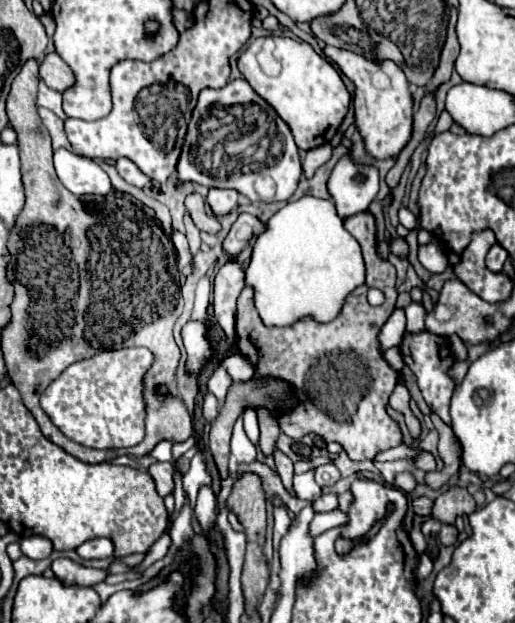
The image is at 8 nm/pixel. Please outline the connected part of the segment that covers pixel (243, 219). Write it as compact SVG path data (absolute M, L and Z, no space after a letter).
M242 213L242 215L236 219L236 223L232 225L228 237L224 239L224 251L226 251L230 257L238 255L238 253L248 245L248 241L250 241L254 235L262 233L262 231L264 231L264 223L260 223L258 217L250 215L250 213Z

